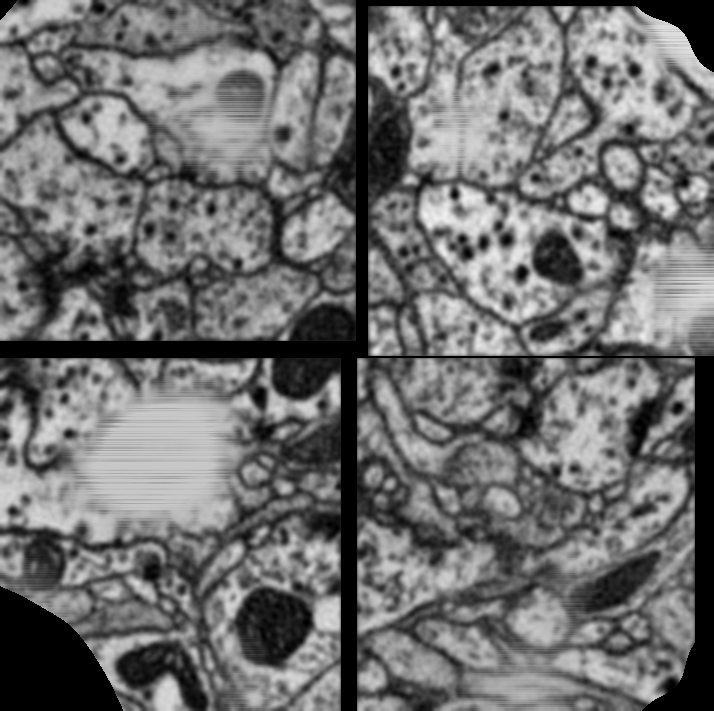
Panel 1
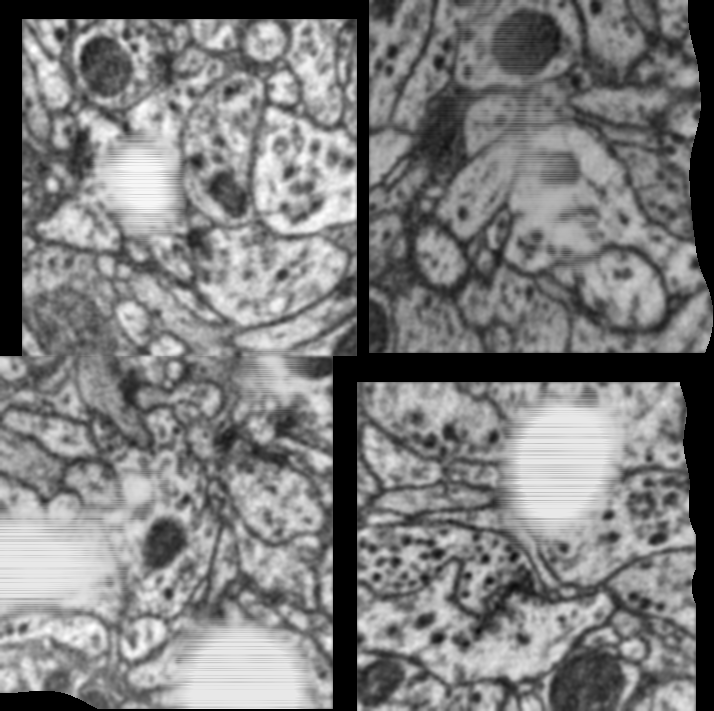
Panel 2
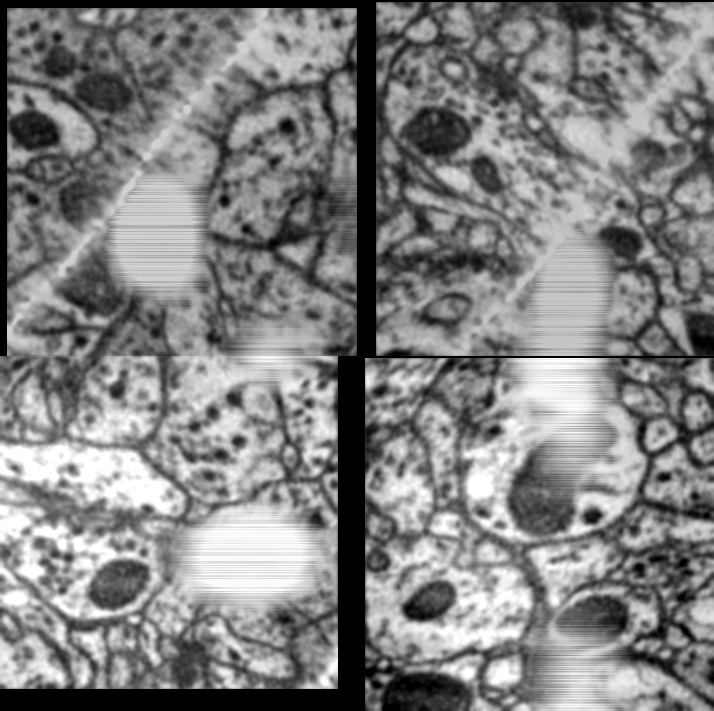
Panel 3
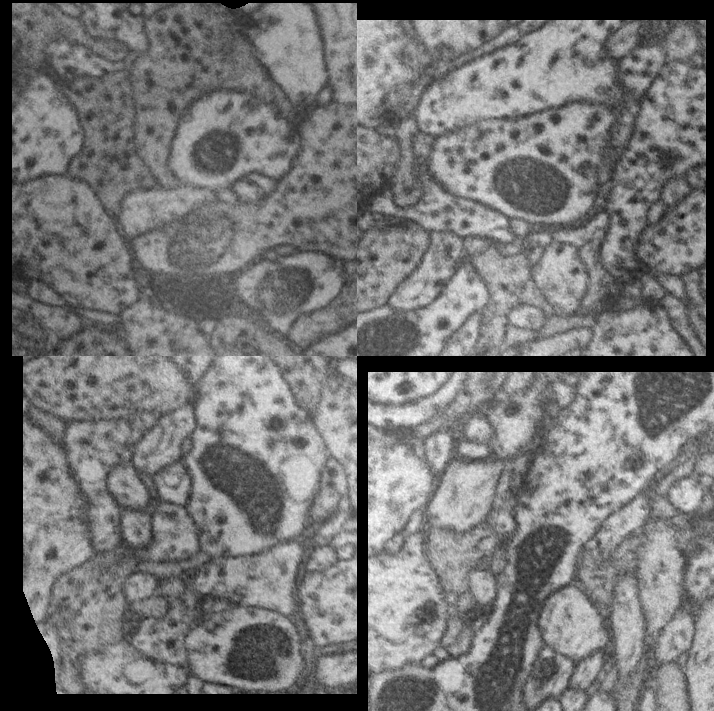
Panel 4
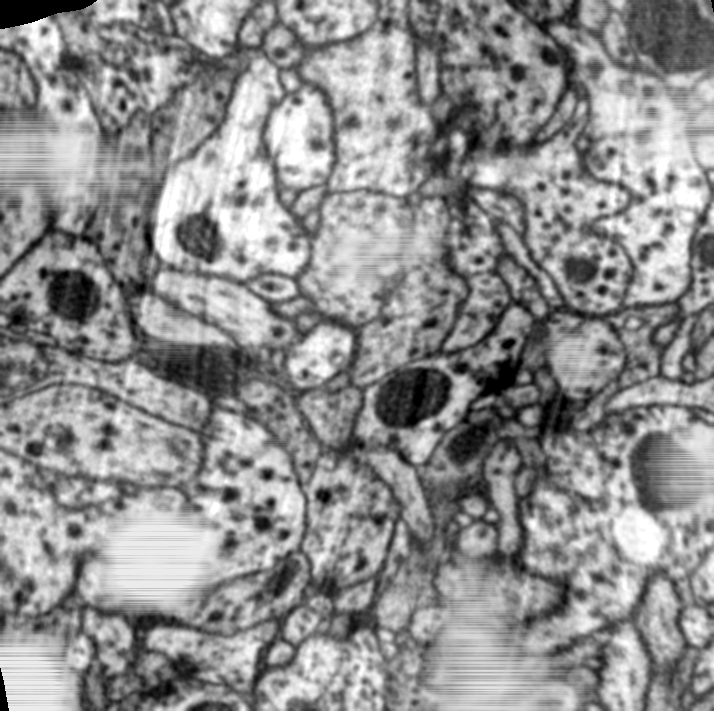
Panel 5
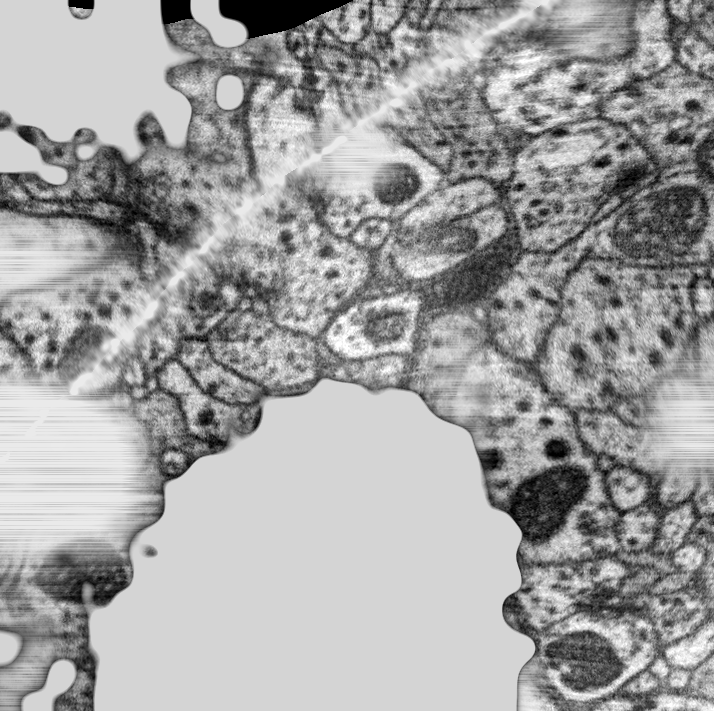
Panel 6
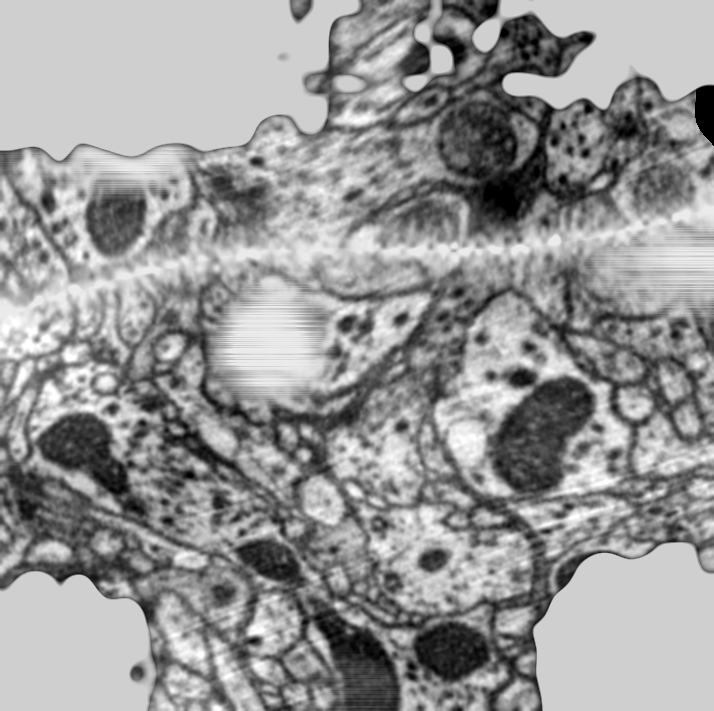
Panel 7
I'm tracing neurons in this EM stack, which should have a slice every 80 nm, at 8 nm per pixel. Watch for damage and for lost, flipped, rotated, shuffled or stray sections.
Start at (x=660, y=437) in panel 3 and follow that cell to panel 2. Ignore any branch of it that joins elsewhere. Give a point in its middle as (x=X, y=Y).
(x=282, y=87)

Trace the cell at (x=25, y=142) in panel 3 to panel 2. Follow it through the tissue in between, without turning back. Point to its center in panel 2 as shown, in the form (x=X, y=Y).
(x=571, y=192)

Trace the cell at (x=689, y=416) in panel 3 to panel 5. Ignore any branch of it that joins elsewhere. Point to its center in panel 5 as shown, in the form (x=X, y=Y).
(x=99, y=584)

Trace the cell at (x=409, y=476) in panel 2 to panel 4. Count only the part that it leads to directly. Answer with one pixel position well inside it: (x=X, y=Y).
(x=420, y=288)

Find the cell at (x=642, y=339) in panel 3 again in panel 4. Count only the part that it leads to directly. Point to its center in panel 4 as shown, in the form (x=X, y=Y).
(x=548, y=678)

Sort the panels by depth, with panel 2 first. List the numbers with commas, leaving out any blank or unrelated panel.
2, 5, 1, 6, 4, 7, 3

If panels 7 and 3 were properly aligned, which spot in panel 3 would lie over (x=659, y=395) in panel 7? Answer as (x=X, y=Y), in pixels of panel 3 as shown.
(x=679, y=434)

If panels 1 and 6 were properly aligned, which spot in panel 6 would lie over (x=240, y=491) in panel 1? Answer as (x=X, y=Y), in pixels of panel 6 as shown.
(x=159, y=466)

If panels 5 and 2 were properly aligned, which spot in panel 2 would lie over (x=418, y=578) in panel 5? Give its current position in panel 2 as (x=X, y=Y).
(x=171, y=325)

